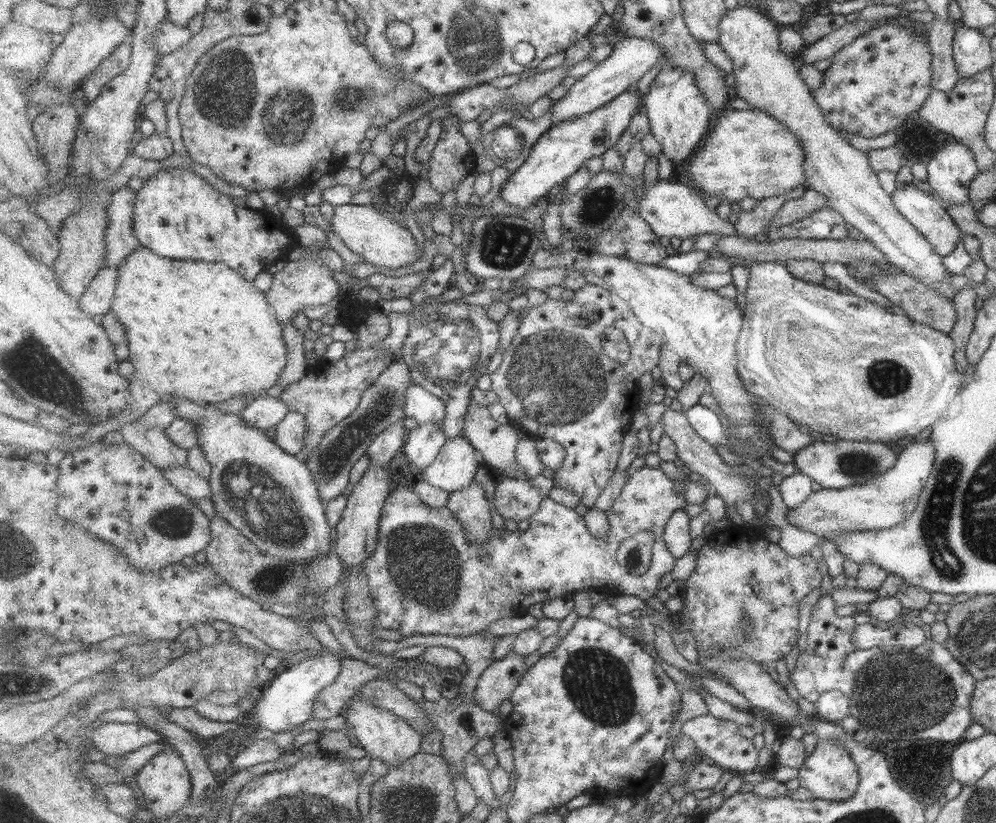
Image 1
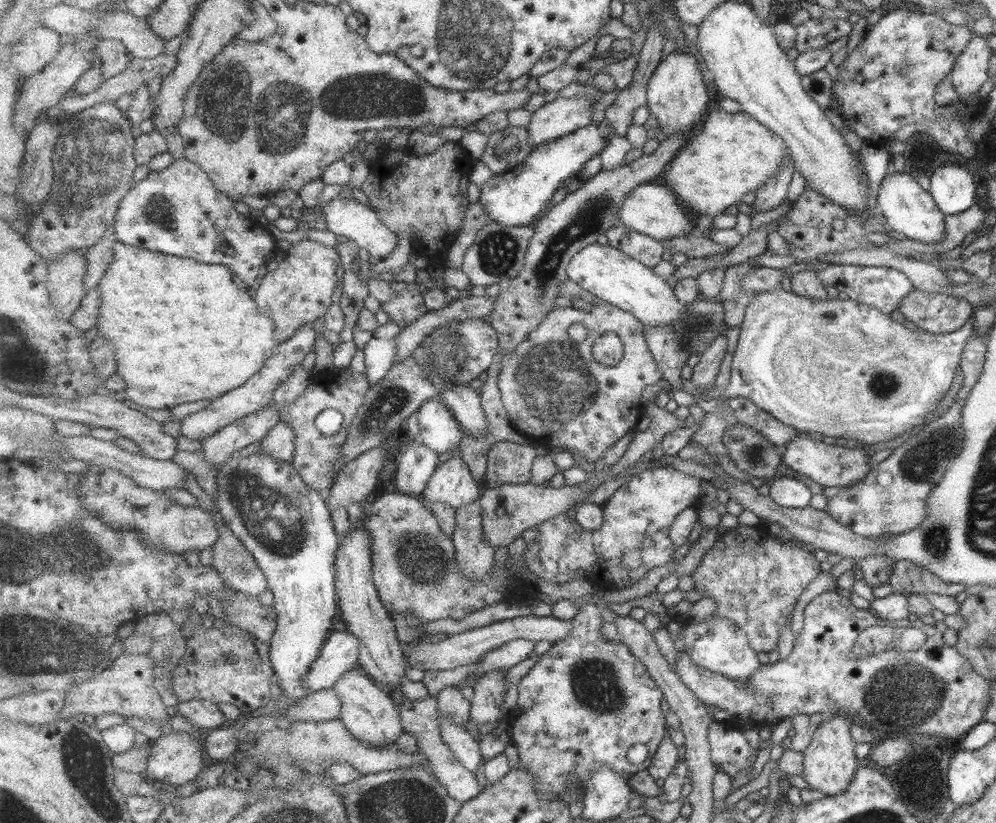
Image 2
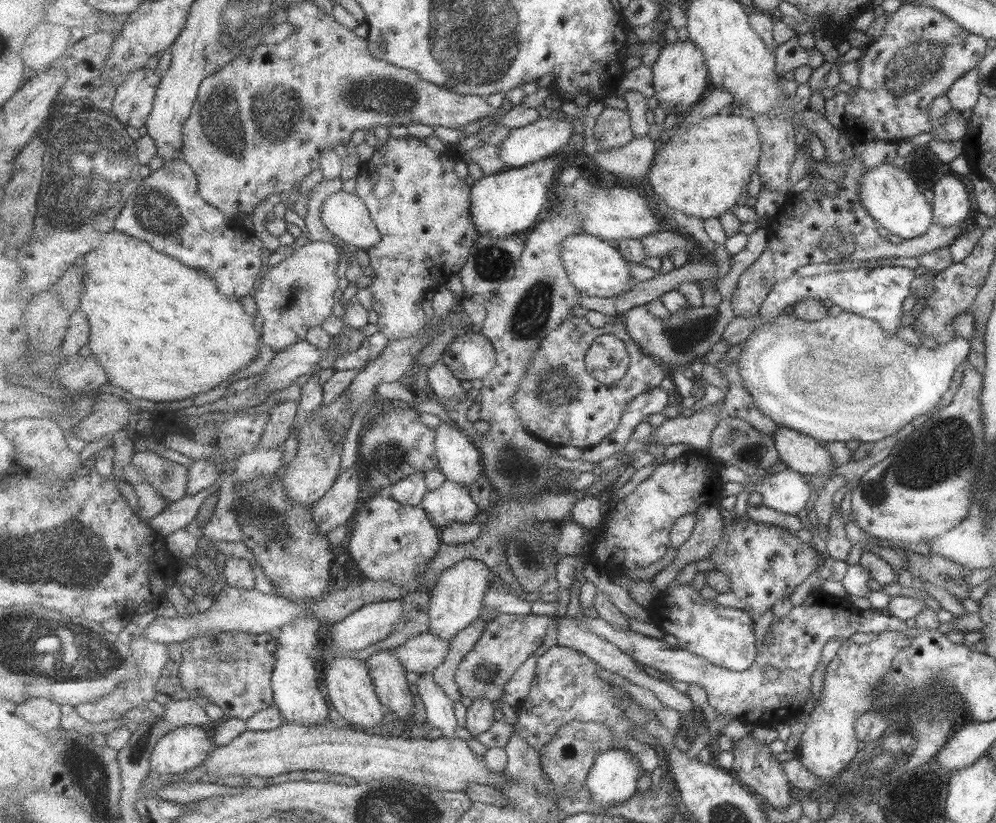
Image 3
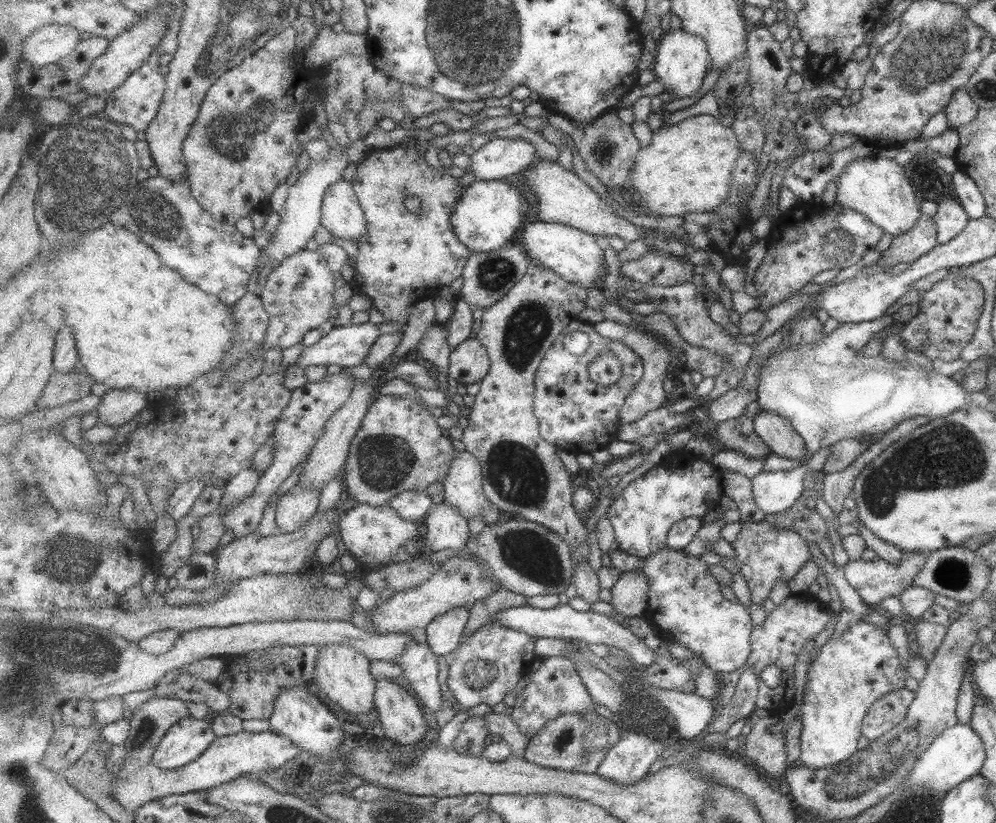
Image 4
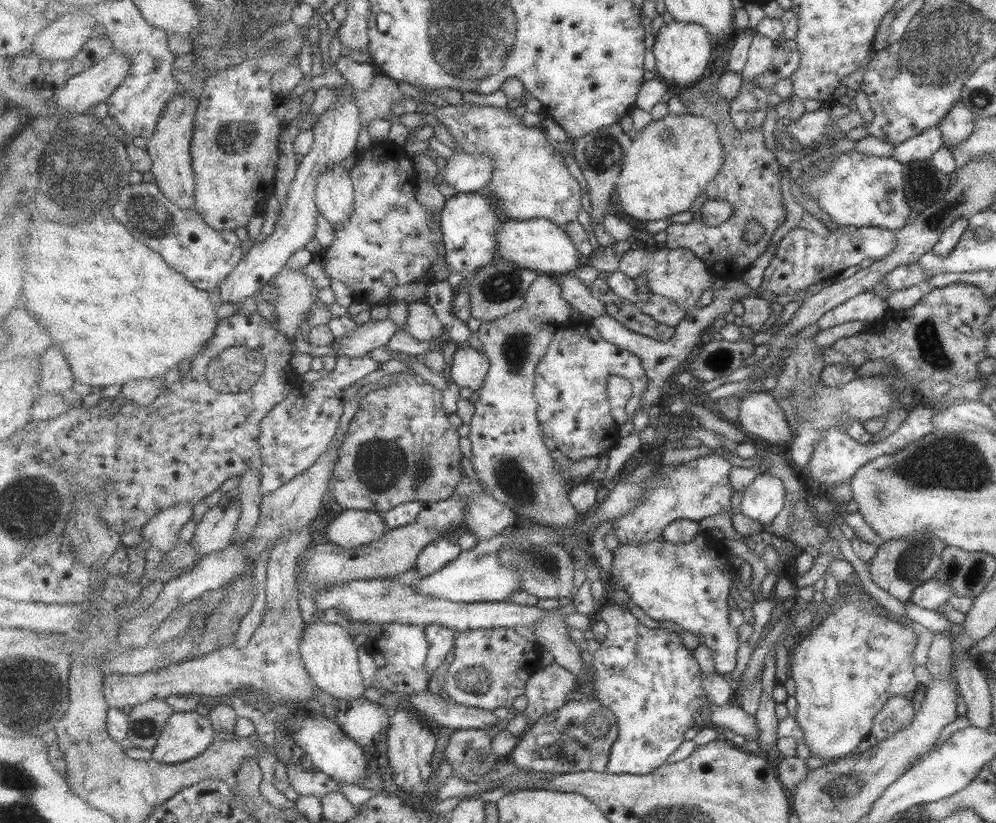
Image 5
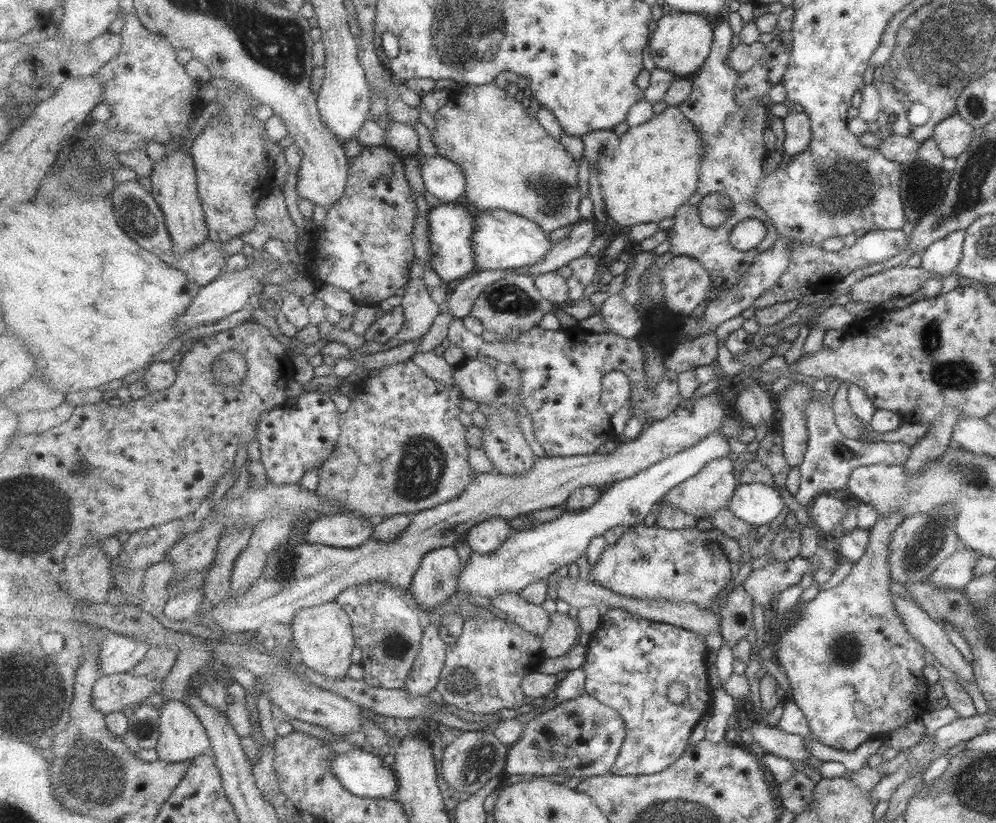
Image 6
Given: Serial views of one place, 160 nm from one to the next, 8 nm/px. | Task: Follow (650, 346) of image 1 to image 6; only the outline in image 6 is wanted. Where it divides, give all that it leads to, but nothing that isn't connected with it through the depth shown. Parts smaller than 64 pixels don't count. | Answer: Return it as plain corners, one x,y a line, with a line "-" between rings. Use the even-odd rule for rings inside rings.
453,319
449,324
449,343
460,346
467,358
479,359
491,357
499,363
514,364
519,369
522,378
520,386
523,406
532,417
532,430
536,441
544,449
547,457
572,457
595,454
601,444
607,440
618,441
622,439
613,430
611,425
611,415
605,410
602,403
602,382
603,377
611,371
623,371
635,384
639,384
637,396
645,396
647,371
645,369
645,353
637,339
622,338
614,333
595,334
595,344
587,346
585,342
593,340
589,334
581,334
581,342
575,344
567,332
558,330
543,330
543,328
533,328
518,341
501,341
499,343
484,342
481,336
474,336
463,327
461,319

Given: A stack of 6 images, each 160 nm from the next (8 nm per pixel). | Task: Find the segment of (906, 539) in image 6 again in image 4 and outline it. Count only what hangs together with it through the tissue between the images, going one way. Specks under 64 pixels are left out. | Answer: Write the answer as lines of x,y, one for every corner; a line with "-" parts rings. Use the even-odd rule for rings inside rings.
908,551
906,555
900,558
896,565
879,559
864,561
859,558
853,562
848,561
844,566
844,577
849,586
852,586
857,591
857,594
860,595
861,600
866,605
873,607
884,598
889,598
890,596
898,597
902,590
909,587
912,584
912,578
921,570
926,555
927,553
920,551

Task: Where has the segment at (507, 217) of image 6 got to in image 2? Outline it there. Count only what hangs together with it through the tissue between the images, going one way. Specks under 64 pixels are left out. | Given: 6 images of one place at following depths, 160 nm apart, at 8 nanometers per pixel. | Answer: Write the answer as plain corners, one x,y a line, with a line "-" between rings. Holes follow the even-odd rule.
593,244
583,248
569,264
570,280
595,296
633,313
641,323
647,326
667,326
677,320
685,320
690,304
681,302
675,296
675,287
667,284
663,278
645,264
613,248
609,244

